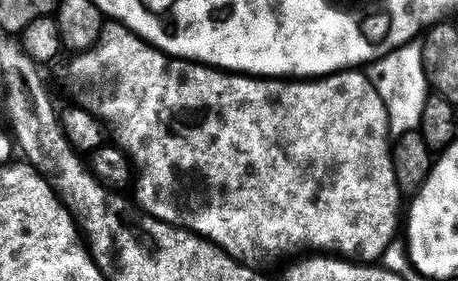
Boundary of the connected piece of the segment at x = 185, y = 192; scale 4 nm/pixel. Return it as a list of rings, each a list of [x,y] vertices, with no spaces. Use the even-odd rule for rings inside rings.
[[[110,23],[102,30],[102,37],[99,39],[98,44],[90,49],[87,53],[81,53],[73,58],[74,62],[67,67],[66,73],[70,76],[70,93],[75,97],[77,104],[81,108],[86,109],[88,112],[94,114],[99,120],[105,123],[112,130],[114,128],[113,140],[117,142],[120,148],[129,155],[130,160],[134,162],[137,170],[140,174],[136,179],[136,190],[138,189],[138,201],[142,204],[142,213],[148,217],[154,217],[158,221],[163,221],[169,225],[175,225],[177,229],[186,229],[189,233],[196,233],[199,237],[204,237],[208,241],[213,241],[214,244],[225,249],[227,253],[231,255],[242,255],[238,253],[254,253],[257,249],[263,249],[266,253],[276,253],[276,255],[286,255],[286,247],[291,245],[292,241],[300,241],[302,243],[302,251],[308,251],[308,241],[316,243],[316,251],[333,251],[335,247],[340,247],[340,255],[343,251],[348,251],[348,259],[357,259],[362,263],[378,263],[382,256],[386,253],[386,248],[394,241],[394,236],[399,236],[400,233],[400,221],[398,225],[398,212],[403,212],[404,209],[404,195],[400,191],[400,187],[396,183],[396,169],[394,167],[394,154],[392,152],[392,136],[390,133],[388,108],[384,105],[383,99],[380,97],[380,93],[377,88],[370,82],[367,74],[362,71],[343,71],[341,73],[331,73],[329,77],[321,79],[263,79],[260,77],[251,77],[249,75],[243,75],[240,73],[232,73],[229,71],[223,71],[213,68],[209,65],[199,65],[193,61],[183,61],[181,59],[175,59],[173,57],[167,57],[165,53],[161,53],[155,45],[150,45],[143,39],[138,37],[132,32],[128,26],[120,25],[117,23]],[[342,217],[350,217],[350,221],[358,221],[360,217],[360,223],[358,225],[358,237],[350,231],[352,227],[356,227],[354,223],[348,225],[346,221],[342,223],[340,219]]]

